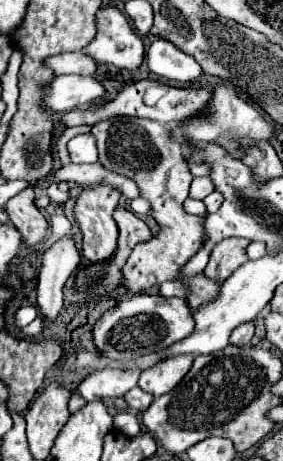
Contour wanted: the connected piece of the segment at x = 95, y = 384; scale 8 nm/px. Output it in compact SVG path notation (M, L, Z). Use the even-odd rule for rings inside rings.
M94 370L92 376L84 378L78 386L78 392L84 400L94 398L110 398L110 396L124 396L132 386L138 384L140 372L124 372L124 370Z

